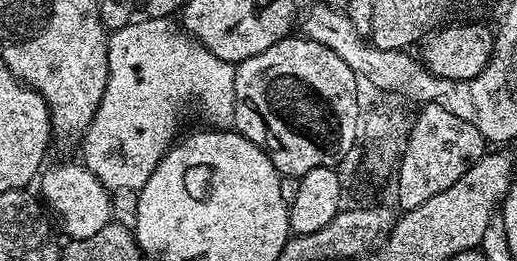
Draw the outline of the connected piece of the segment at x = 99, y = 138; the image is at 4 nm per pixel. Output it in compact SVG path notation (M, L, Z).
M165 16L113 29L108 36L108 82L104 86L104 98L100 98L100 106L86 135L81 137L81 163L106 189L142 188L144 182L152 178L152 170L156 170L164 154L175 143L178 119L182 116L181 108L185 104L195 100L206 111L215 129L226 130L233 125L234 69L235 65L216 58L216 54L199 44L181 23Z

